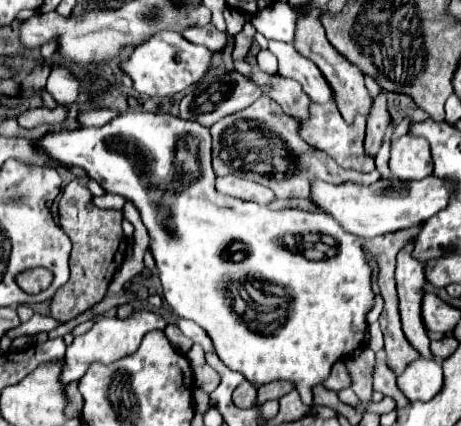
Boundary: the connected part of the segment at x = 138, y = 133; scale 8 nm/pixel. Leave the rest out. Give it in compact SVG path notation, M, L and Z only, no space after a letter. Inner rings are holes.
M139 111L139 113L121 113L115 119L111 119L107 125L103 127L77 127L77 129L59 129L59 131L51 131L39 139L33 141L33 145L37 149L41 149L43 153L47 153L53 161L65 163L65 165L73 165L73 167L81 167L89 177L93 177L103 189L105 193L117 193L123 195L125 199L133 201L133 205L139 209L145 227L149 229L149 237L151 237L151 253L155 257L157 263L157 271L159 271L159 279L163 285L163 297L165 301L171 305L171 309L183 317L183 319L191 319L197 325L201 325L207 335L211 337L213 345L215 345L215 353L219 355L219 359L233 371L243 373L249 381L257 381L259 385L263 383L271 383L271 381L293 381L301 401L311 407L313 405L313 397L311 397L311 387L319 385L331 371L331 365L343 357L347 357L349 353L353 353L365 337L365 315L373 305L373 291L371 291L371 267L367 263L367 257L361 249L363 241L357 235L349 235L347 231L341 231L341 227L337 227L337 221L331 215L325 213L309 213L309 211L299 211L299 209L285 209L285 211L271 211L269 207L251 203L251 201L243 201L237 197L229 197L229 195L221 195L215 189L215 173L211 167L211 131L207 127L197 125L195 121L187 121L169 113L149 113L149 111ZM183 137L195 137L199 139L197 145L197 155L201 159L201 175L195 179L185 179L183 175L177 173L175 163L175 153L177 153L177 145L179 139Z

